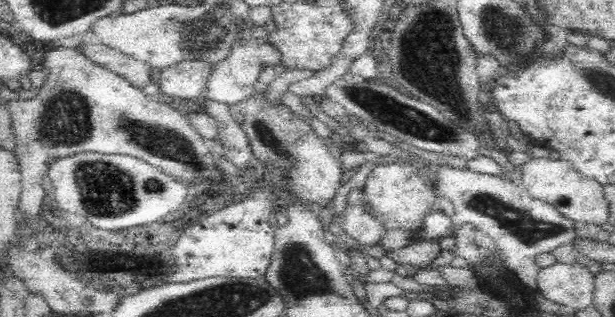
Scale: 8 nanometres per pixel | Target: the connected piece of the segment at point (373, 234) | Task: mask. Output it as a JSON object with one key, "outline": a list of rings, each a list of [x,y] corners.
{"outline":[[[349,205],[342,223],[347,235],[361,245],[380,244],[387,231],[386,226],[363,205]]]}

